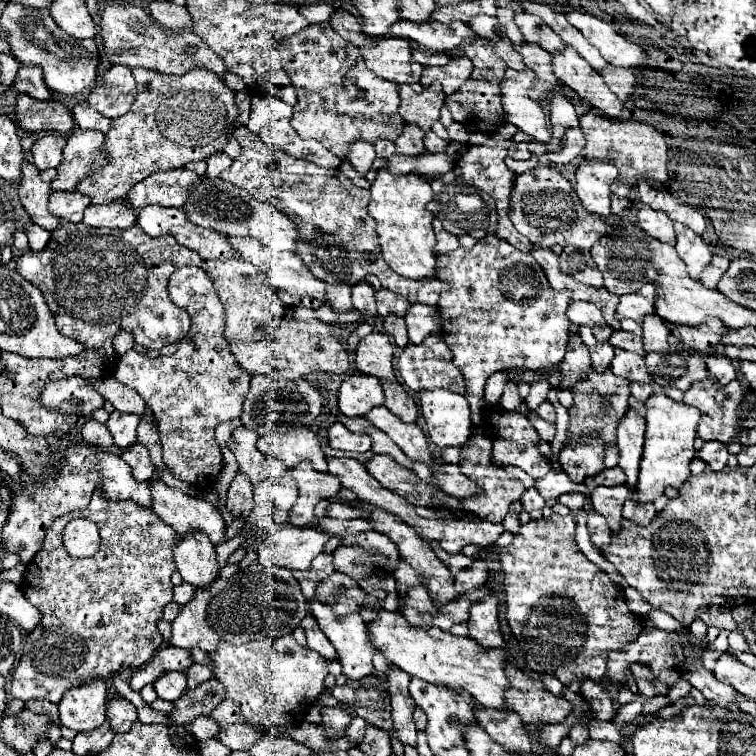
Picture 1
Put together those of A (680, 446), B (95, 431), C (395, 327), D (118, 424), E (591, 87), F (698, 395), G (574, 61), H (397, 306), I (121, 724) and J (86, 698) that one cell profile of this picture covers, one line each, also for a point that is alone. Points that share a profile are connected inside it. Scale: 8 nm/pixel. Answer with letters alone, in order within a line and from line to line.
A
B
C
D
E G
F
H
I
J

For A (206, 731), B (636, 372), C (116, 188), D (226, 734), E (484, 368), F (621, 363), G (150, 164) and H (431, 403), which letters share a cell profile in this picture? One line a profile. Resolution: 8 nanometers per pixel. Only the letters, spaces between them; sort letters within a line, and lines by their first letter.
A
B F
C G
D
E
H

